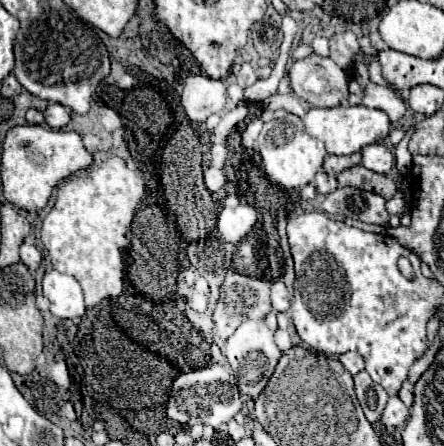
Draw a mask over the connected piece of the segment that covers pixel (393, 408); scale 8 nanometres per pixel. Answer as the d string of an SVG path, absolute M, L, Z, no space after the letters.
M390 397L380 421L382 421L386 427L398 427L398 425L402 425L408 417L410 417L410 409L408 409L398 397Z

